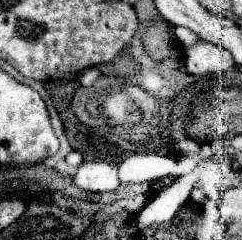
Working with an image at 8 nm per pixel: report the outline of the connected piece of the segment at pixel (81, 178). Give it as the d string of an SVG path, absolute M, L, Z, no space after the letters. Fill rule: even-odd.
M104 160L82 162L74 176L74 184L82 190L94 193L114 192L120 186L118 168Z

